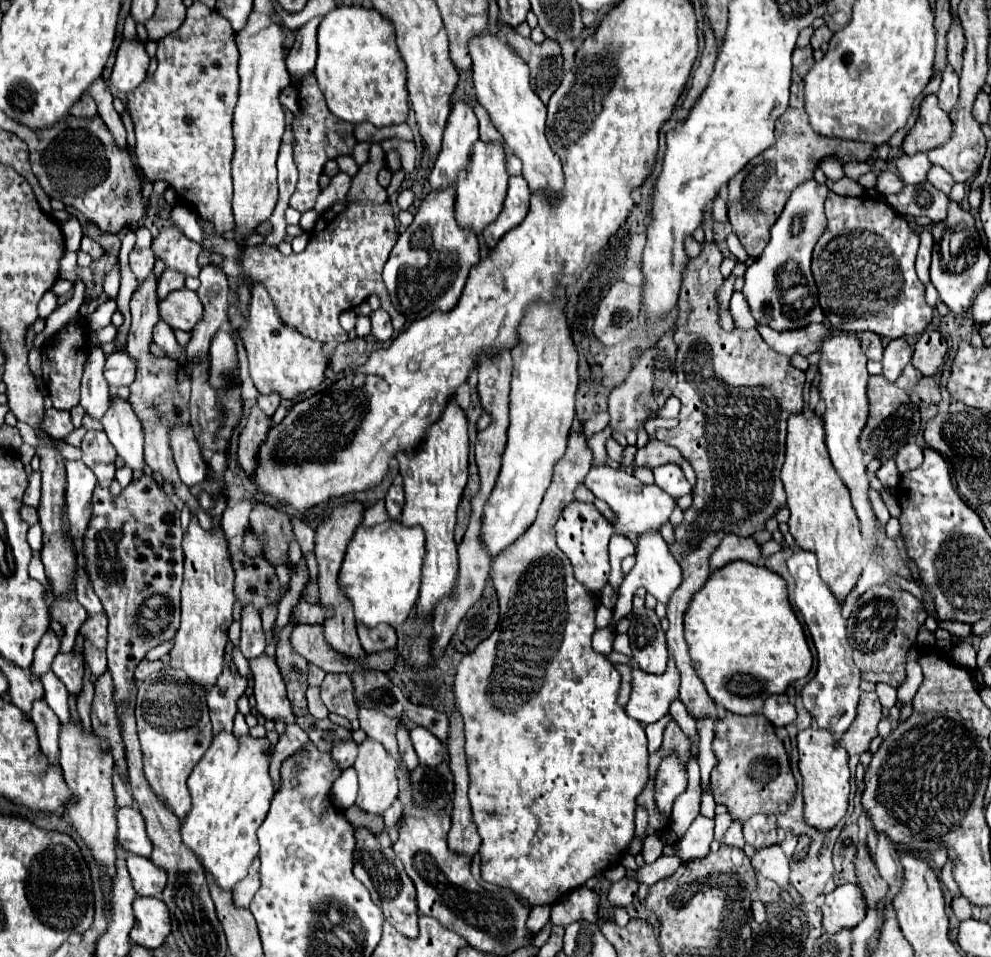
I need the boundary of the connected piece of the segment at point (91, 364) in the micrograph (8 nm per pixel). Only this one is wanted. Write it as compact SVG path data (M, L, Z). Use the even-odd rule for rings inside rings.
M92 349L84 367L84 377L82 377L82 401L80 405L86 409L86 413L102 421L102 415L110 407L110 393L108 393L108 383L102 375L106 355L100 349Z

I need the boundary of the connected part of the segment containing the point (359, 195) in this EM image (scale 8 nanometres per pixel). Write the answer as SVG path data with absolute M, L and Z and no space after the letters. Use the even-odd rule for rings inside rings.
M370 145L370 161L360 167L356 177L352 179L352 189L348 191L350 201L362 201L362 199L372 199L378 203L388 201L388 193L384 187L378 185L376 175L378 171L386 165L384 161L384 151L380 145Z

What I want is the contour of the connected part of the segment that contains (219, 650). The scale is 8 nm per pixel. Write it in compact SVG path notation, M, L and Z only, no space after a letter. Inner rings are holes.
M192 517L184 547L184 583L182 583L182 621L172 639L170 667L184 671L192 681L210 689L224 671L224 649L232 625L232 583L234 571L228 561L226 539L222 533L208 535Z

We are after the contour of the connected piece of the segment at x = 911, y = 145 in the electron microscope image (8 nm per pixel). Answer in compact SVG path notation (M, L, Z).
M926 95L920 103L920 115L916 125L906 133L902 149L908 155L930 151L934 147L944 145L952 135L952 123L948 113L938 107L936 95Z

